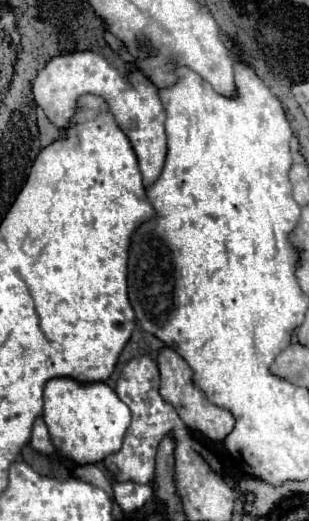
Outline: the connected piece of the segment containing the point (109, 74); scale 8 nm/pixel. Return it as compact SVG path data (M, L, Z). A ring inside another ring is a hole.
M82 51L54 57L38 73L32 91L36 105L44 109L46 117L58 127L58 131L66 131L68 127L72 127L72 119L78 111L78 99L82 95L102 97L114 121L130 139L130 145L138 157L144 185L148 187L160 177L166 159L166 135L164 135L166 113L154 85L150 85L144 79L144 75L140 75L138 71L130 71L130 81L126 81L112 65L108 65L108 61L102 55L94 51Z

